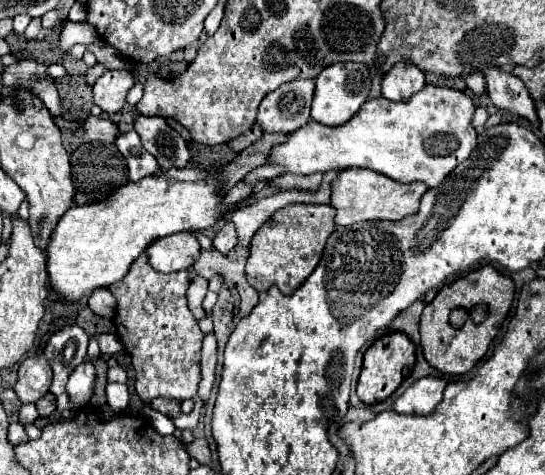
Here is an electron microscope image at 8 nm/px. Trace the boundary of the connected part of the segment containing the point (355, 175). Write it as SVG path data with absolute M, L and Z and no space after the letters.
M370 169L338 171L338 177L332 181L332 195L330 195L330 205L336 209L334 223L338 227L346 227L346 225L354 225L358 221L372 221L372 219L398 221L398 219L418 211L420 197L426 189L428 187L422 181L398 183L398 181L386 179L386 175L378 175L376 171L370 171Z

